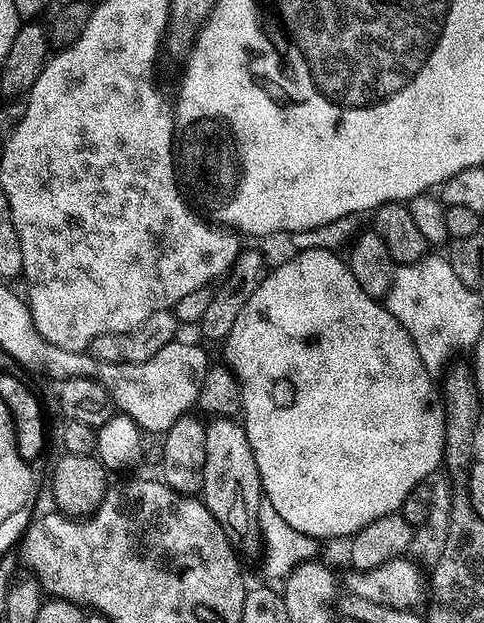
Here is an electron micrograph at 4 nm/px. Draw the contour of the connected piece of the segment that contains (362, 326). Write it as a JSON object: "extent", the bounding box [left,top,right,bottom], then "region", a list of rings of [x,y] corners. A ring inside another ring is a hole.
{"extent":[223,249,445,539],"region":[[[331,249],[300,250],[292,255],[294,257],[283,262],[274,273],[273,270],[266,272],[263,283],[259,283],[251,299],[243,303],[235,319],[235,327],[231,327],[223,348],[229,356],[227,364],[241,384],[243,424],[255,455],[255,467],[259,471],[264,500],[275,507],[275,511],[279,511],[279,515],[287,519],[291,527],[295,527],[295,531],[303,531],[303,535],[318,539],[348,539],[367,527],[367,523],[375,523],[375,519],[383,515],[398,512],[403,499],[411,495],[413,488],[428,482],[437,473],[435,471],[439,469],[445,455],[445,407],[434,374],[423,367],[423,359],[419,359],[419,351],[415,351],[411,335],[407,335],[399,319],[395,319],[395,315],[391,315],[391,311],[378,298],[367,295],[367,291],[359,287],[344,256]]]}

